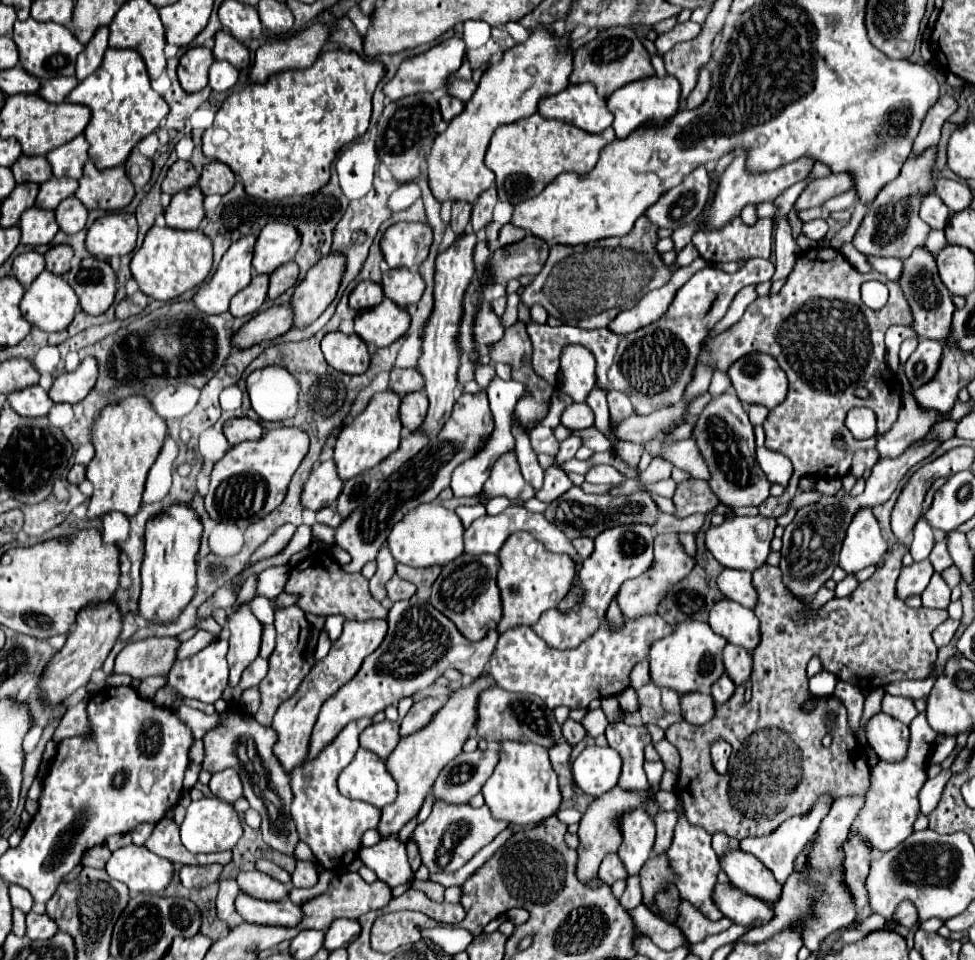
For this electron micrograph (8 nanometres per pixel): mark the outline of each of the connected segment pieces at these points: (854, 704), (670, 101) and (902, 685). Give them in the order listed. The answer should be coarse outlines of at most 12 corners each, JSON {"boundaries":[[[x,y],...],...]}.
{"boundaries":[[[837,682],[833,696],[847,708],[857,736],[865,696],[851,682]],[[669,74],[625,84],[607,100],[623,140],[675,114],[679,82]],[[937,666],[925,680],[901,680],[885,686],[889,694],[925,698],[935,684]]]}

